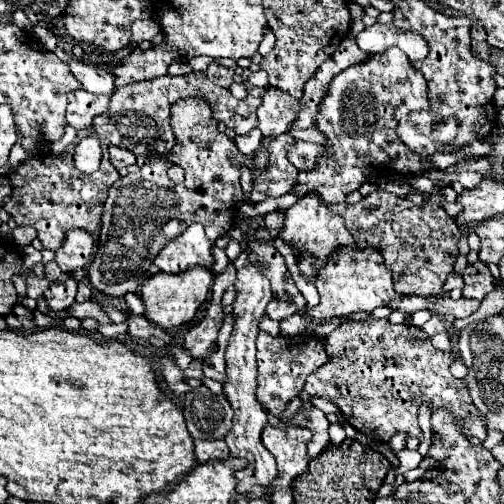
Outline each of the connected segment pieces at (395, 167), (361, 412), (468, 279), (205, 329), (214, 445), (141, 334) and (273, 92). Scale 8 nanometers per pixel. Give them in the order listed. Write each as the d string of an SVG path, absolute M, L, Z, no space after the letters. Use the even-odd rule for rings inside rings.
M395 48L373 54L365 64L357 64L357 68L347 68L337 74L329 94L319 104L317 116L317 130L327 138L323 144L323 162L317 162L307 174L299 172L293 186L295 196L303 198L311 192L323 192L319 196L325 204L337 204L373 176L373 166L385 166L389 172L401 176L417 176L433 170L435 166L423 156L417 160L415 152L411 152L395 132L397 124L405 120L409 112L429 108L427 84L419 84L419 80L425 80L425 76Z
M369 318L365 322L345 322L326 339L325 352L329 354L329 366L311 374L305 382L305 392L317 398L333 402L347 422L377 442L389 442L397 432L423 438L417 424L417 408L429 404L431 410L449 408L459 422L463 416L463 434L487 438L485 416L473 408L467 384L455 380L449 366L455 362L455 354L437 350L429 336L411 324L389 324L387 320Z
M483 262L467 264L467 268L463 272L463 280L465 280L465 286L463 286L465 298L483 300L485 294L495 290L495 278Z
M231 270L227 272L227 276L215 276L215 284L213 284L213 298L211 298L211 306L205 314L205 318L193 326L189 330L189 334L185 336L183 348L191 352L191 356L197 358L207 358L209 356L209 346L215 342L215 336L223 324L223 306L221 306L221 294L225 292L225 288L231 284Z
M195 440L195 458L199 464L205 464L213 458L229 458L229 448L225 440Z
M129 314L127 324L129 324L129 334L131 334L131 336L137 336L137 338L151 338L151 336L155 336L155 338L163 340L167 346L173 344L173 338L171 338L163 328L151 324L145 316Z
M269 86L263 94L263 102L257 108L259 130L263 136L277 136L289 130L289 126L297 120L299 114L299 98L281 92L279 88Z

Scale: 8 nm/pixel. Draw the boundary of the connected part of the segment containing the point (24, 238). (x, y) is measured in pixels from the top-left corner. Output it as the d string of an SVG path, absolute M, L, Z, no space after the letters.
M17 226L13 230L13 238L19 246L29 246L37 238L37 230L33 226Z

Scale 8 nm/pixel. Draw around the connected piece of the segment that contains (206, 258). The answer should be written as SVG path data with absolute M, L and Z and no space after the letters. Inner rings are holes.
M191 224L183 234L179 234L175 240L171 240L159 254L157 254L157 268L161 272L183 272L189 266L201 264L211 268L213 256L211 256L211 242L205 236L205 230L201 224Z

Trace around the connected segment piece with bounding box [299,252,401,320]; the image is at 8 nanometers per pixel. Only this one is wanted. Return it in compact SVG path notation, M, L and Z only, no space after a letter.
M369 252L369 256L363 262L355 262L355 260L345 262L345 260L329 258L329 264L319 272L315 280L315 288L321 296L321 302L313 308L305 306L299 310L301 316L311 316L315 320L331 320L331 318L347 316L353 312L371 312L383 306L385 302L401 298L393 290L393 276L385 268L379 252Z

